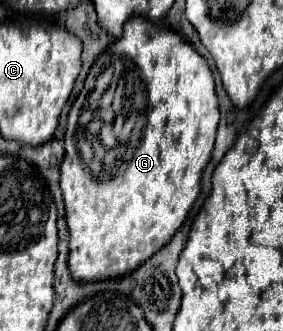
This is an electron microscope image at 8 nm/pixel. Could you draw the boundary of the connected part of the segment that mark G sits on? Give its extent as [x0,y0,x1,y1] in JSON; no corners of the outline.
[60,18,220,282]

